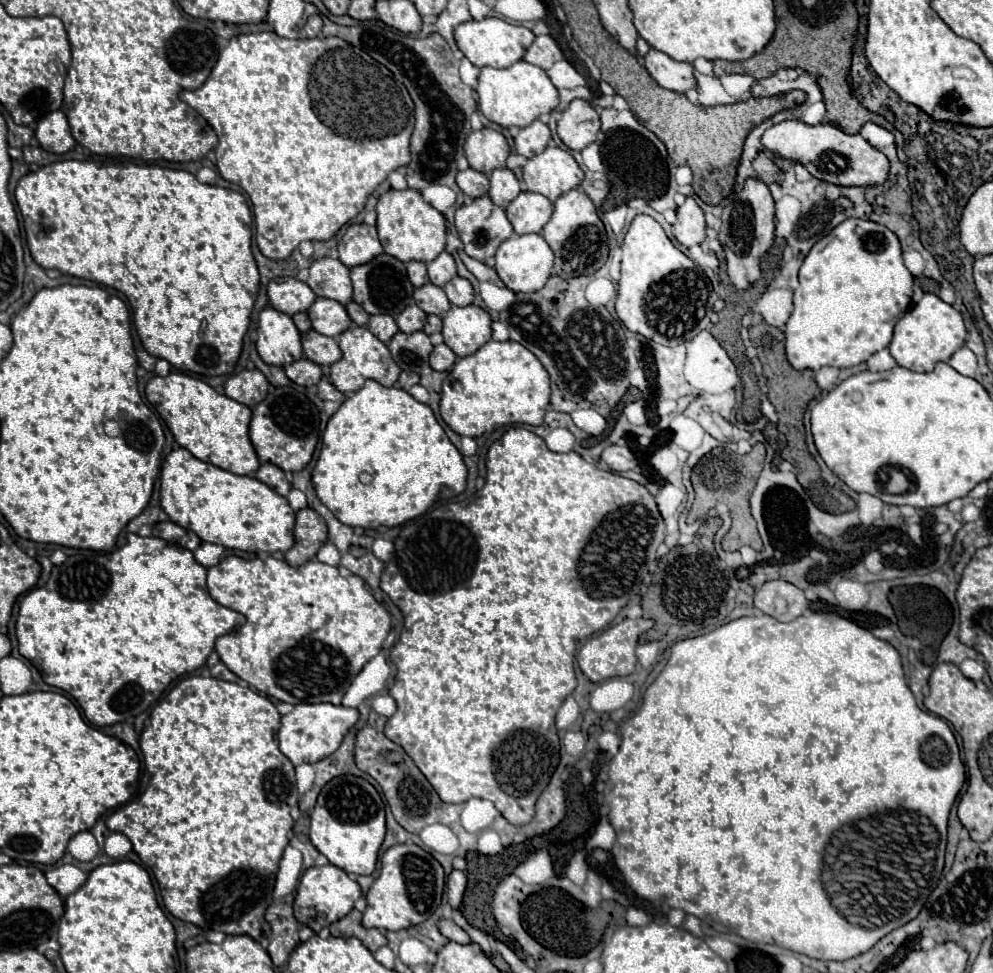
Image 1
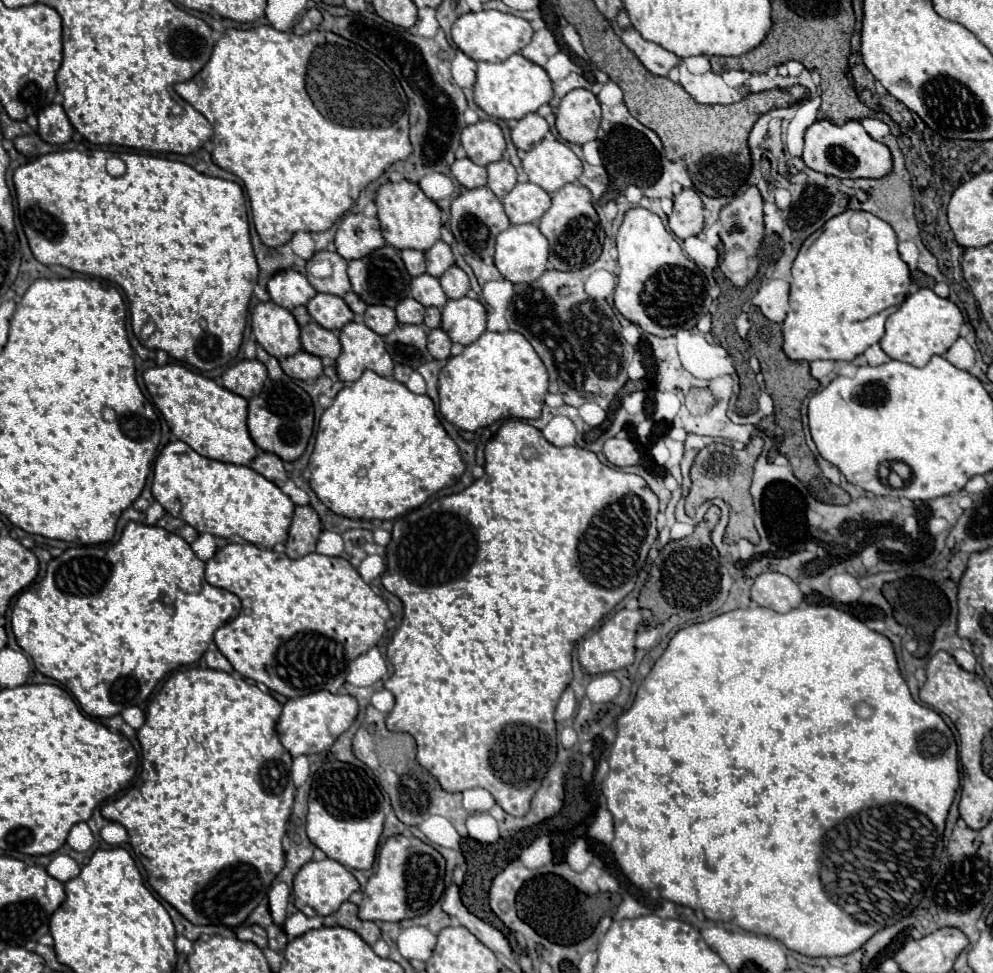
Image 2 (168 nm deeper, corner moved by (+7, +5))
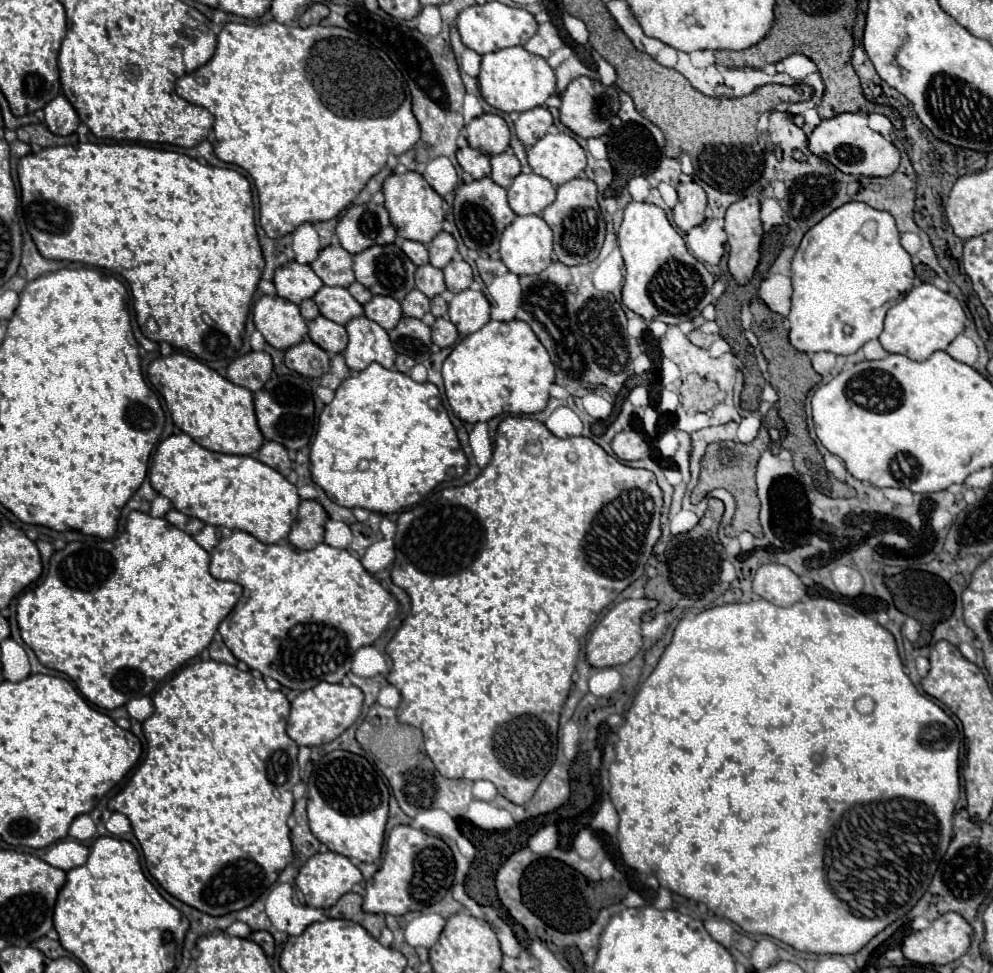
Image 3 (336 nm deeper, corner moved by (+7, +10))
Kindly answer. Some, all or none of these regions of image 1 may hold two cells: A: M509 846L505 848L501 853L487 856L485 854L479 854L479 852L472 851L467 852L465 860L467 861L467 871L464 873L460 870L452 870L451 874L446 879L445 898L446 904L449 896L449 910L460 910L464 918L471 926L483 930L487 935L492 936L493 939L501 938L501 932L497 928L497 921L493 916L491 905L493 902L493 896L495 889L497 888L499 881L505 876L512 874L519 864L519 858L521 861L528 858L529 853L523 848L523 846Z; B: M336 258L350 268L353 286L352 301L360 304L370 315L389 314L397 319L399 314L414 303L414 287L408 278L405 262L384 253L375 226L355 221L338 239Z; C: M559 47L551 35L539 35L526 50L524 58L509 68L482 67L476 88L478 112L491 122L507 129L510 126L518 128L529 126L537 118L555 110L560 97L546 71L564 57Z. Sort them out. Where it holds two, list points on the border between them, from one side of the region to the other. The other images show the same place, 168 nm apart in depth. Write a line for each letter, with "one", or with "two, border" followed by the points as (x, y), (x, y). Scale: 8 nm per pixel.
A: two, border (466, 873), (466, 884), (459, 906), (460, 909)
B: two, border (383, 253), (381, 252), (365, 263), (354, 265), (350, 269)
C: two, border (521, 59), (538, 65), (545, 71)

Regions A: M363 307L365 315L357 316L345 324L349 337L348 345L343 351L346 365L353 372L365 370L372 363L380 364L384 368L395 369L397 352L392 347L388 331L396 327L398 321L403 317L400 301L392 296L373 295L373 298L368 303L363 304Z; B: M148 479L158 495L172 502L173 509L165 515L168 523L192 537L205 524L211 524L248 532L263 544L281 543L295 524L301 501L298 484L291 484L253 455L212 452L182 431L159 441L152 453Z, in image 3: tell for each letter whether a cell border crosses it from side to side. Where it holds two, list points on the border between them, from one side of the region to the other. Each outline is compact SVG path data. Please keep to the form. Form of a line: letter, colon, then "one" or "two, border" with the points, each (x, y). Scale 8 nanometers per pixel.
A: two, border (365, 314), (376, 322), (387, 331)
B: two, border (173, 509), (182, 511), (191, 517), (197, 517), (204, 524)

